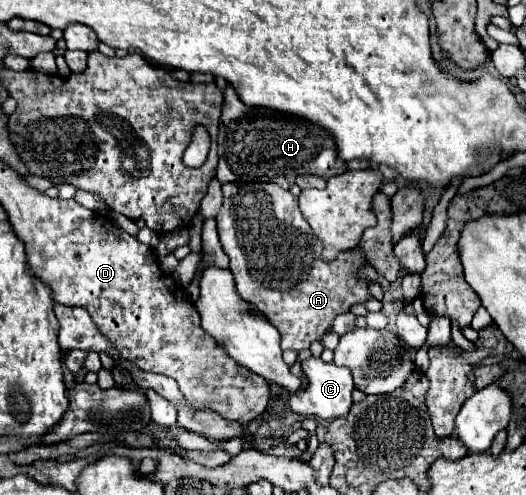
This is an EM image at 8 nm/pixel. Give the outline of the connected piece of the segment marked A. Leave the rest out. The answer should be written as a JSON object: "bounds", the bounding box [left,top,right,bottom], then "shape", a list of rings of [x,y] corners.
{"bounds":[216,182,372,350],"shape":[[[232,182],[222,186],[224,204],[216,216],[218,234],[224,252],[230,258],[230,270],[236,278],[236,290],[246,300],[252,302],[282,334],[282,350],[304,350],[312,342],[322,340],[322,336],[332,328],[332,320],[338,314],[348,312],[354,304],[364,304],[372,298],[368,286],[370,280],[360,278],[360,270],[370,264],[362,258],[362,250],[348,250],[340,253],[332,262],[322,260],[322,242],[312,234],[310,224],[304,220],[298,198],[288,190],[282,190],[272,182]]]}

